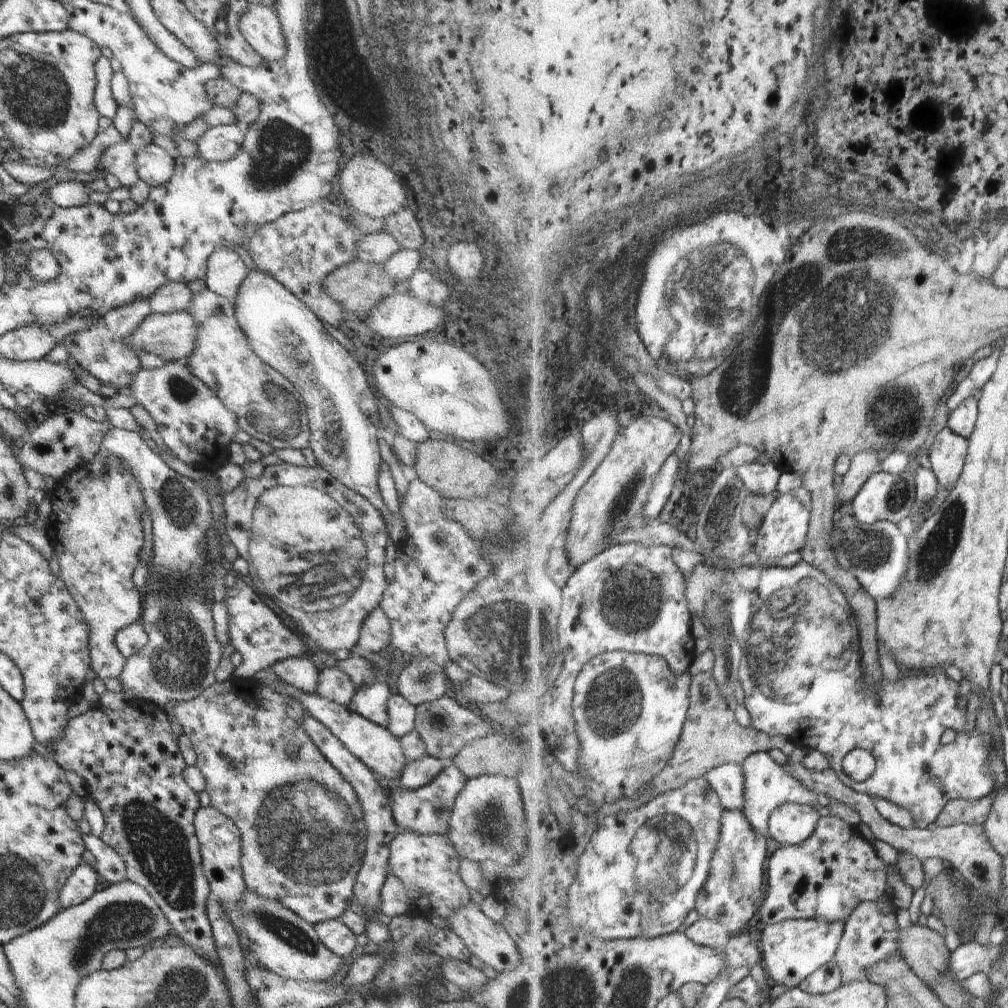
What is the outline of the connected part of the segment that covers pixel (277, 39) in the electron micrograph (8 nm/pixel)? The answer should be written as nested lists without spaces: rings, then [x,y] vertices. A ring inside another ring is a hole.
[[[249,4],[249,9],[240,17],[239,29],[249,45],[264,61],[277,61],[287,55],[287,40],[285,39],[277,13],[264,5]]]

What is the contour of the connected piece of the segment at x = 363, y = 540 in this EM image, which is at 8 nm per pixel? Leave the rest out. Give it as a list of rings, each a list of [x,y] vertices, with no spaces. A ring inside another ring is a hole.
[[[284,462],[265,466],[260,477],[255,479],[244,478],[237,487],[226,493],[222,498],[227,518],[225,525],[226,534],[232,544],[236,546],[239,556],[256,567],[256,572],[258,572],[260,580],[263,581],[264,588],[267,588],[266,596],[270,598],[270,604],[274,605],[276,609],[280,608],[280,612],[284,612],[284,616],[290,616],[296,622],[299,626],[297,629],[302,630],[306,634],[306,637],[302,637],[306,643],[312,642],[312,646],[316,646],[316,648],[320,646],[326,652],[336,652],[339,648],[346,648],[346,650],[349,649],[355,652],[362,623],[379,606],[384,591],[387,590],[388,586],[383,569],[385,563],[384,550],[391,541],[387,531],[387,524],[382,518],[380,511],[376,510],[366,498],[336,480],[320,465],[301,467]]]

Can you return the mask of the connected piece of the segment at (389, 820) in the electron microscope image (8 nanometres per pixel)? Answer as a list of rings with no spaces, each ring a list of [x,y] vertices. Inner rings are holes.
[[[310,715],[303,718],[303,729],[307,732],[312,742],[320,749],[320,752],[326,757],[326,760],[332,764],[338,772],[348,781],[348,784],[353,788],[359,800],[363,820],[366,829],[366,851],[361,860],[361,869],[355,878],[353,888],[354,899],[356,899],[367,912],[369,919],[378,920],[377,916],[380,913],[379,904],[380,889],[385,881],[385,876],[388,870],[390,849],[389,844],[398,833],[398,826],[393,819],[392,801],[378,783],[378,776],[373,773],[361,760],[358,760],[342,743],[327,726],[324,726],[319,720],[316,720]]]

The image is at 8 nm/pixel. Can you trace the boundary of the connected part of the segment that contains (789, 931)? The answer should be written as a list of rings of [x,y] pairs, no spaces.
[[[788,919],[783,923],[768,925],[760,933],[765,968],[776,984],[781,983],[790,989],[801,986],[803,980],[835,960],[846,925],[846,919],[833,923],[826,919]]]

